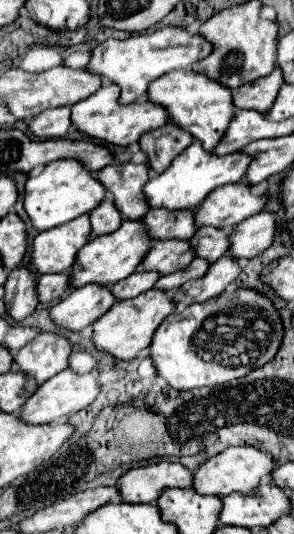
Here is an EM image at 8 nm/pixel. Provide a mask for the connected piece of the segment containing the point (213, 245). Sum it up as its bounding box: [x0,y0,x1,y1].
[190,227,230,261]

